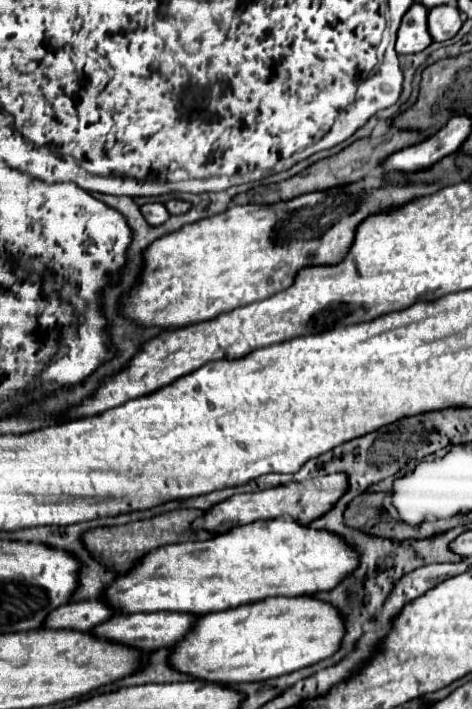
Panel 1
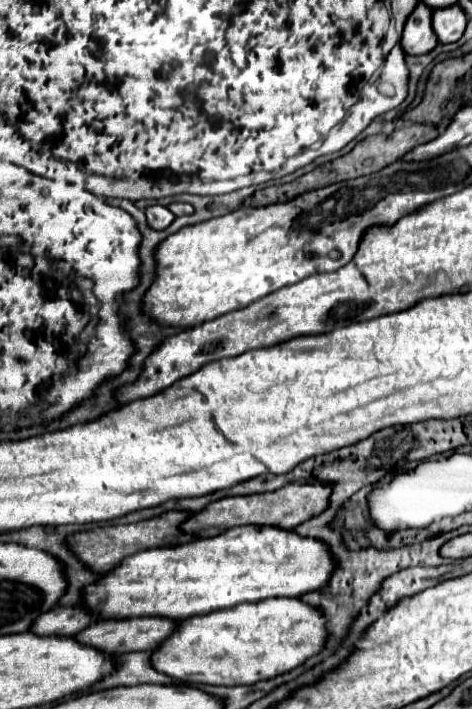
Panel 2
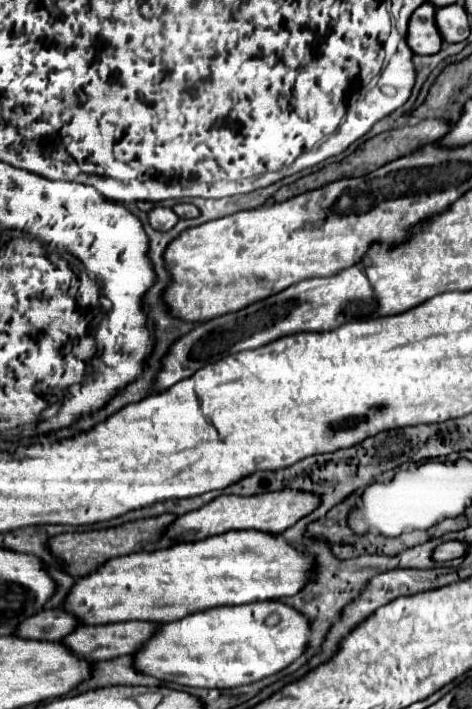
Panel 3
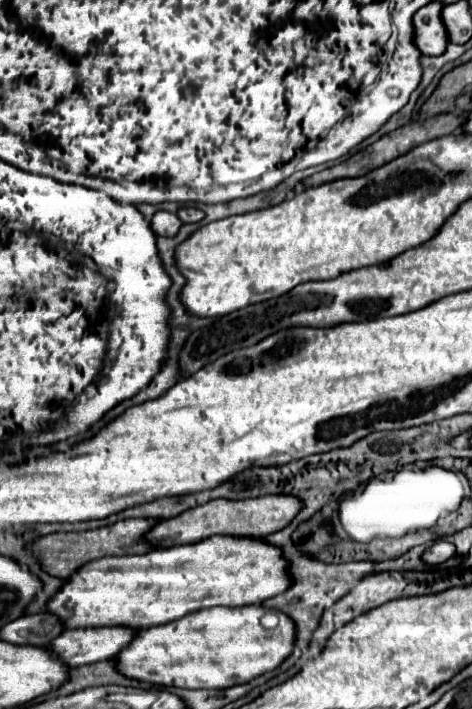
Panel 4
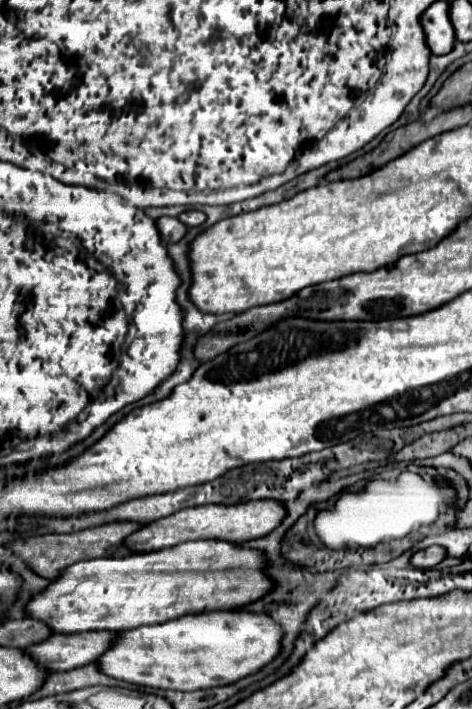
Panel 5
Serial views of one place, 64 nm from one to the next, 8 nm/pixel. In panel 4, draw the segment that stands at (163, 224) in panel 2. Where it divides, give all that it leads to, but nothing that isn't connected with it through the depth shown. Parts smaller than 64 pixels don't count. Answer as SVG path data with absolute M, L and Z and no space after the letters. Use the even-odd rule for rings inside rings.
M156 212L152 218L152 230L158 236L176 236L180 226L182 226L180 218L170 212Z

